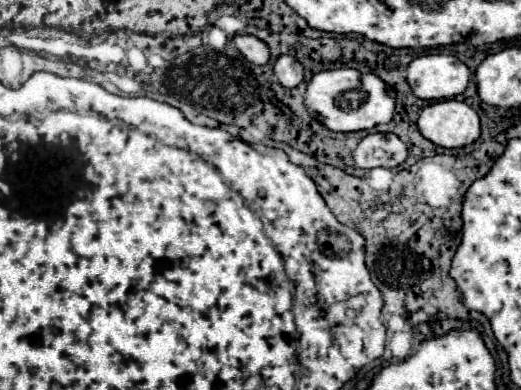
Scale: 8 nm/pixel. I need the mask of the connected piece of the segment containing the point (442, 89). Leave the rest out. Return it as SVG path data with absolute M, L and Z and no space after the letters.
M420 56L410 62L406 80L420 100L448 100L466 90L470 70L456 56Z

